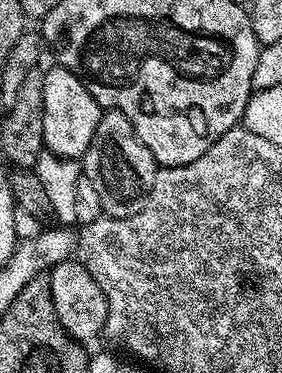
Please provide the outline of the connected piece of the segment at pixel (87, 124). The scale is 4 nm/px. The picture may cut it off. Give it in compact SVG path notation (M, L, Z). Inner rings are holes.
M52 66L44 72L42 82L42 134L44 147L56 156L66 160L83 157L90 146L90 138L94 138L94 130L98 130L98 122L102 109L98 102L86 90L84 81L69 68Z

